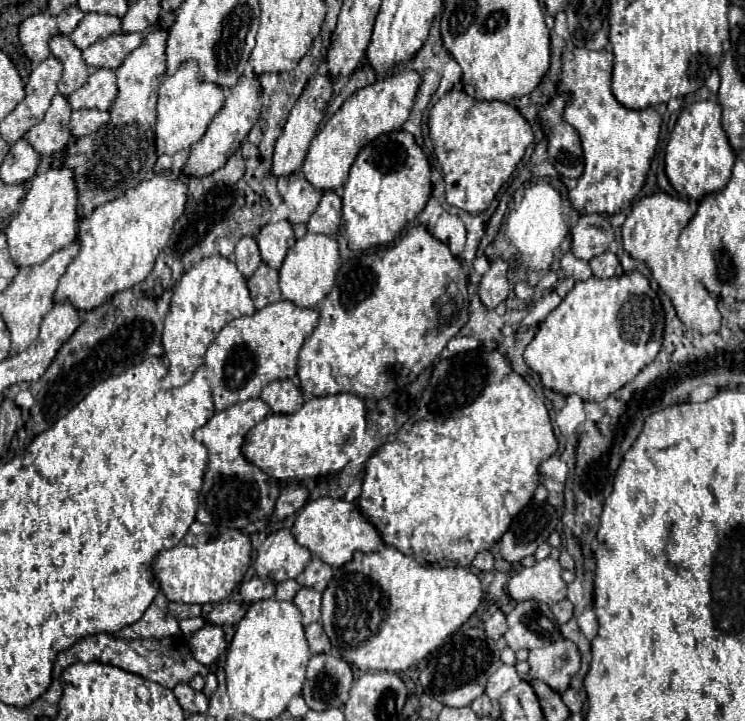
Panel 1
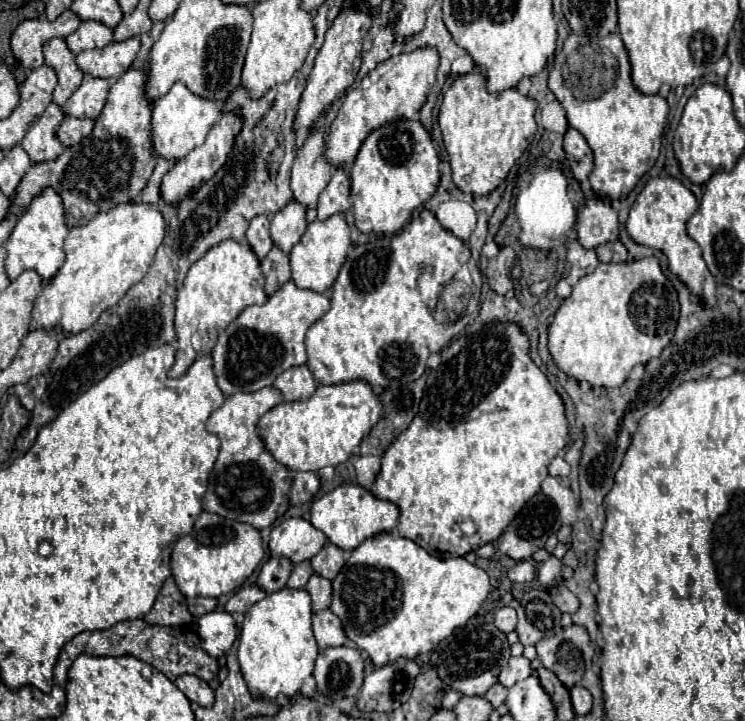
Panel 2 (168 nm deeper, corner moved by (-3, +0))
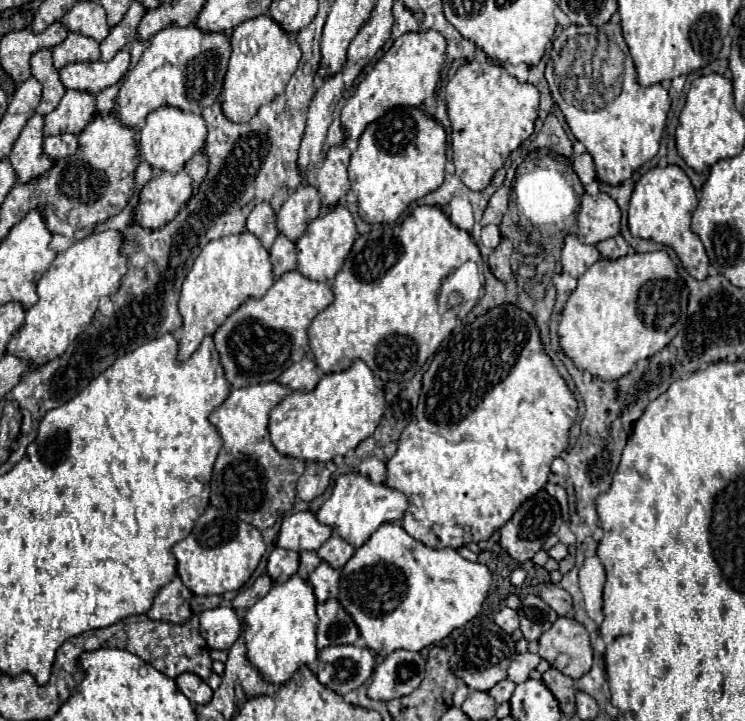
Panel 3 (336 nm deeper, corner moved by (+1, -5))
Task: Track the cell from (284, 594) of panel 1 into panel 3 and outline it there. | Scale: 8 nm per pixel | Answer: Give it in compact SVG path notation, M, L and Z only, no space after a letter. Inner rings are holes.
M304 552L300 554L300 566L298 566L298 576L300 578L308 578L312 574L312 570L320 564L320 558L316 556L316 552Z

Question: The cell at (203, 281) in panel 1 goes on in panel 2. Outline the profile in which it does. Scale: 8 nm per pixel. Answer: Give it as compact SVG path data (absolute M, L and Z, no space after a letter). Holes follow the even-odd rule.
M234 239L220 241L200 261L196 261L184 279L184 287L176 299L176 363L170 369L170 377L180 377L198 356L212 351L218 333L224 331L238 315L250 305L262 305L268 299L264 293L264 275L260 261L248 243Z

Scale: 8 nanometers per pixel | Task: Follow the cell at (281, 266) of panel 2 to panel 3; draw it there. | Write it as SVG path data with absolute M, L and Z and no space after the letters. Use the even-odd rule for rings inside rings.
M282 234L274 240L274 244L270 248L270 262L274 268L274 280L278 280L282 274L292 272L296 268L294 244L288 242L288 238L284 238Z

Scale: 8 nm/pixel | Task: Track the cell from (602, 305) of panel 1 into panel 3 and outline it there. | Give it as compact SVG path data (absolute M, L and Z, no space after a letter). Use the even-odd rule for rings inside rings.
M664 250L650 254L628 254L618 260L600 258L578 278L578 286L562 310L562 320L558 324L560 346L578 370L604 382L620 380L638 360L658 354L680 332L680 326L684 326L686 304L688 292L684 280L678 276L676 266Z

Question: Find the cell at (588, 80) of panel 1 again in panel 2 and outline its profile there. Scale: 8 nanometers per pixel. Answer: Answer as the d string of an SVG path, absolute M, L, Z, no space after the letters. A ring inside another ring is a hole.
M570 33L550 71L550 89L564 105L570 127L578 129L594 151L594 171L590 173L590 185L596 193L604 193L608 199L626 197L638 179L656 163L662 147L662 131L668 117L666 99L662 95L640 93L632 83L630 71L630 59L618 33L610 33L608 37L584 37Z

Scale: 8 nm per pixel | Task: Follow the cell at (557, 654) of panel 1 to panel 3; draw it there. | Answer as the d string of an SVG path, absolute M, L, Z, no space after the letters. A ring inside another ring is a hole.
M558 618L552 628L540 636L538 656L572 680L582 678L592 666L592 648L586 628L572 618Z

